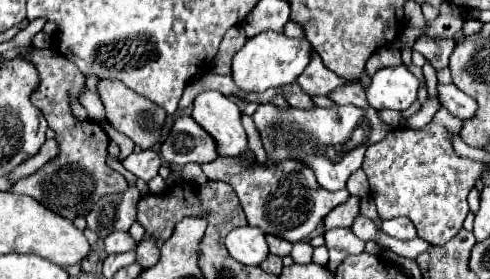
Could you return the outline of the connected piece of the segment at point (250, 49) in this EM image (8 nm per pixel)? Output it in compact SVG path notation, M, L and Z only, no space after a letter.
M261 32L249 38L233 58L233 82L243 92L265 92L267 88L281 88L295 82L311 58L311 44L307 40L287 38L277 32Z

